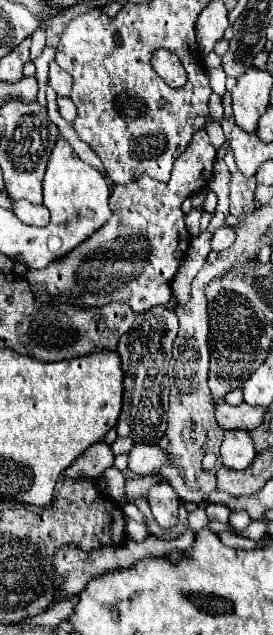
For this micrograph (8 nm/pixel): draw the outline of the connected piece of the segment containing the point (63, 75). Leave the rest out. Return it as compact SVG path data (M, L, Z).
M55 62L49 64L49 84L57 96L69 96L71 94L71 84L73 84L71 76L65 70L61 70Z

